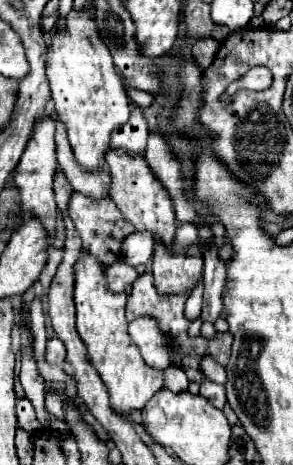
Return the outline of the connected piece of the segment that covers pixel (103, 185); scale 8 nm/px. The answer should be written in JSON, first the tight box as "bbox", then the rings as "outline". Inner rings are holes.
{"bbox":[56,121,110,201],"outline":[[[56,121],[56,153],[58,165],[68,177],[72,189],[94,201],[110,197],[110,173],[104,169],[100,169],[100,173],[84,173],[84,169],[72,161],[72,149],[68,149],[68,139],[64,137],[64,125],[60,125],[60,121]]]}

